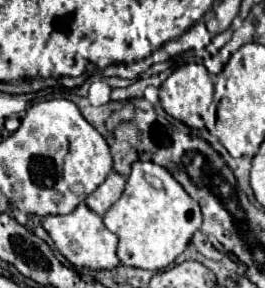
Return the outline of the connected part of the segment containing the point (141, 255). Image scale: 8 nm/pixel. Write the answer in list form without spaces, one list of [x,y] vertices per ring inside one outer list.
[[[137,161],[121,199],[103,215],[103,221],[119,237],[117,257],[121,265],[161,271],[187,249],[193,233],[201,227],[201,209],[167,169],[151,161]]]

